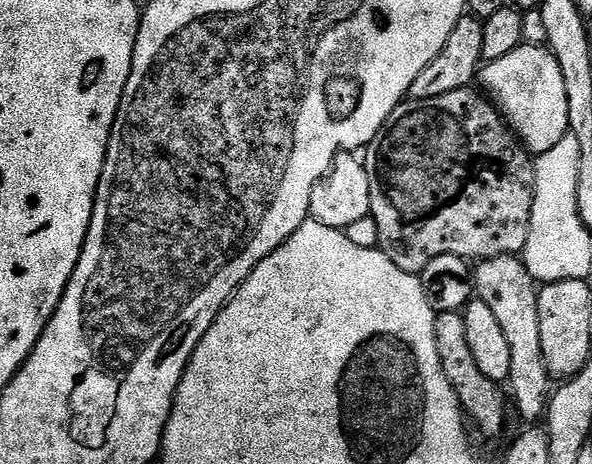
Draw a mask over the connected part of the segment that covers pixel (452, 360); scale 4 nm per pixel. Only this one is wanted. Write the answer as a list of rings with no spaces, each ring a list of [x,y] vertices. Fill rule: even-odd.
[[[462,311],[438,313],[435,318],[435,337],[437,338],[437,354],[441,358],[445,376],[449,378],[459,404],[469,417],[473,428],[473,423],[475,423],[476,430],[485,439],[497,439],[503,432],[503,423],[507,420],[509,400],[504,389],[502,392],[499,389],[502,387],[496,381],[485,378],[485,374],[481,374],[481,369],[477,367],[473,353],[469,350],[469,338],[465,335],[465,318]]]

